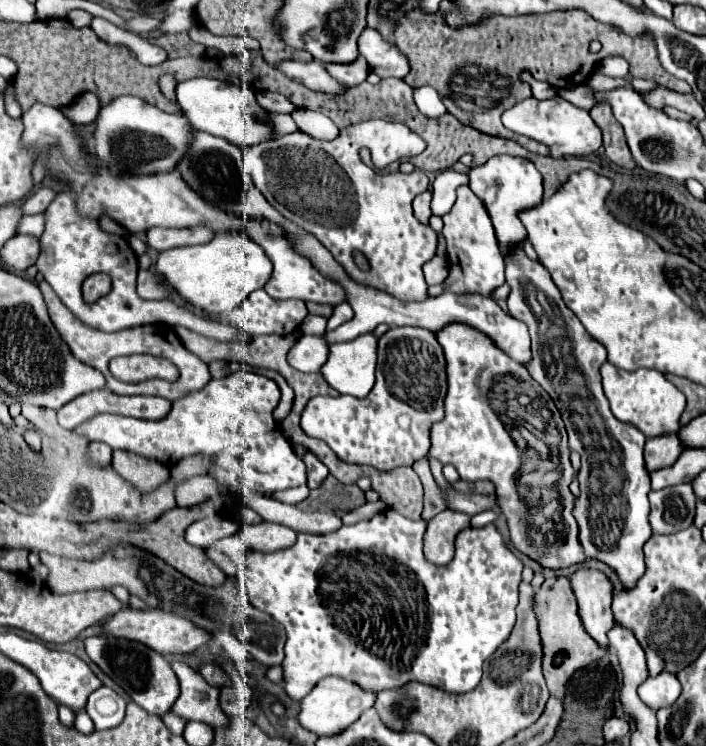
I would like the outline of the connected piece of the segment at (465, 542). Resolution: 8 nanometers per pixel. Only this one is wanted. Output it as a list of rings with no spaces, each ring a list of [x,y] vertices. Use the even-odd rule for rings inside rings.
[[[386,509],[382,513],[378,513],[376,517],[368,519],[368,521],[360,521],[356,525],[342,525],[338,531],[334,533],[326,533],[326,535],[308,535],[308,533],[298,533],[296,543],[288,549],[280,549],[280,551],[272,551],[272,553],[262,553],[262,551],[254,551],[248,549],[242,555],[238,555],[234,559],[234,555],[230,555],[232,551],[232,543],[228,543],[228,539],[216,541],[214,549],[218,549],[220,553],[228,555],[238,569],[242,569],[244,573],[244,583],[248,587],[248,599],[252,603],[252,607],[256,607],[258,611],[268,613],[274,621],[278,621],[284,631],[286,631],[286,645],[284,645],[284,661],[282,661],[282,671],[284,671],[284,693],[292,699],[292,701],[300,701],[304,699],[318,681],[326,679],[326,677],[342,677],[358,687],[362,687],[364,691],[372,691],[374,695],[378,695],[384,689],[396,689],[402,687],[410,681],[418,681],[418,683],[426,683],[430,687],[436,689],[444,689],[448,693],[468,693],[472,691],[482,677],[482,663],[486,657],[490,657],[510,635],[514,621],[516,621],[516,605],[518,605],[518,585],[520,585],[520,575],[522,575],[522,563],[520,559],[504,545],[502,535],[496,531],[494,525],[486,525],[480,529],[468,527],[462,529],[456,537],[456,555],[448,565],[434,565],[430,561],[426,561],[424,557],[424,549],[422,549],[422,535],[424,535],[424,521],[412,521],[406,519],[404,515]]]

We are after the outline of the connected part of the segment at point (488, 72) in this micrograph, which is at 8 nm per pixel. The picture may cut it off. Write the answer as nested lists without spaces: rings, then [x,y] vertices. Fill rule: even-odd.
[[[416,9],[410,11],[410,17],[402,19],[394,31],[394,43],[400,47],[404,57],[408,59],[410,71],[404,77],[404,81],[416,89],[422,85],[430,85],[438,91],[446,111],[454,115],[460,123],[470,125],[486,135],[506,137],[516,141],[516,133],[510,133],[502,123],[500,117],[508,107],[514,107],[516,103],[530,97],[530,85],[520,79],[522,71],[530,71],[536,81],[546,81],[552,87],[558,87],[558,81],[570,81],[580,67],[584,69],[596,69],[596,65],[606,57],[624,57],[630,65],[630,77],[632,79],[652,79],[668,89],[690,93],[690,85],[686,81],[672,79],[672,75],[666,75],[654,55],[654,47],[650,47],[648,39],[630,39],[622,35],[620,31],[614,31],[614,27],[606,27],[602,23],[594,23],[590,15],[584,11],[558,11],[554,15],[524,15],[524,17],[510,17],[510,19],[490,19],[490,23],[484,23],[482,27],[468,27],[466,31],[450,31],[442,19],[440,13],[436,15],[422,15]],[[592,39],[598,39],[602,43],[600,53],[588,53],[588,43]]]

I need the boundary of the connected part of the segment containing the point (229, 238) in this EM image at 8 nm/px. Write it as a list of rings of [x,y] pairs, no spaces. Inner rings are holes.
[[[220,233],[208,245],[162,251],[154,269],[186,303],[210,317],[224,317],[230,315],[252,291],[266,285],[272,265],[264,251],[246,233]]]

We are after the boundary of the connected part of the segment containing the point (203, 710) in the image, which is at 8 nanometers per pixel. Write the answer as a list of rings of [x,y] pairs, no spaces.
[[[172,661],[172,669],[180,681],[180,697],[172,713],[184,721],[200,721],[212,729],[226,727],[228,717],[218,707],[218,689],[210,687],[196,669],[182,661]]]

